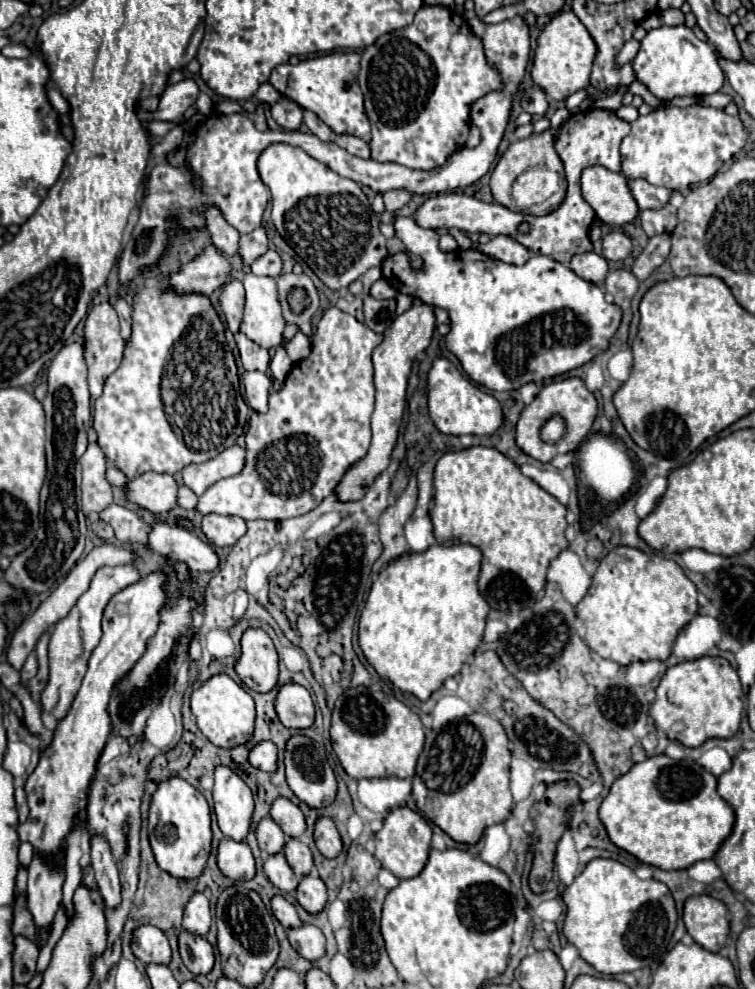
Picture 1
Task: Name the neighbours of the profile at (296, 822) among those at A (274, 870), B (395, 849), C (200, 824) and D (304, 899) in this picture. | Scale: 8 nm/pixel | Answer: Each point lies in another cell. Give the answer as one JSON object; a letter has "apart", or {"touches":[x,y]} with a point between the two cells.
{"A":"apart","B":"apart","C":"apart","D":"apart"}

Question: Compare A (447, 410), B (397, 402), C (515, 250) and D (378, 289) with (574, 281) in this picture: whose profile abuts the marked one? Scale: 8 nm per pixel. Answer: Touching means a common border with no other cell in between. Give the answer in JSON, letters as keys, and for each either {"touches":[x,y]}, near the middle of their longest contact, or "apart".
{"A":{"touches":[471,379]},"B":{"touches":[429,303]},"C":{"touches":[502,260]},"D":{"touches":[391,284]}}

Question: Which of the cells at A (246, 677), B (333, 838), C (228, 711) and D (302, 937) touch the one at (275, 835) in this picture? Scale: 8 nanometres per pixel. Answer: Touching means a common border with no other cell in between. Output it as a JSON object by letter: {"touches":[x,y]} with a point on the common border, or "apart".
{"A":"apart","B":"apart","C":"apart","D":"apart"}

